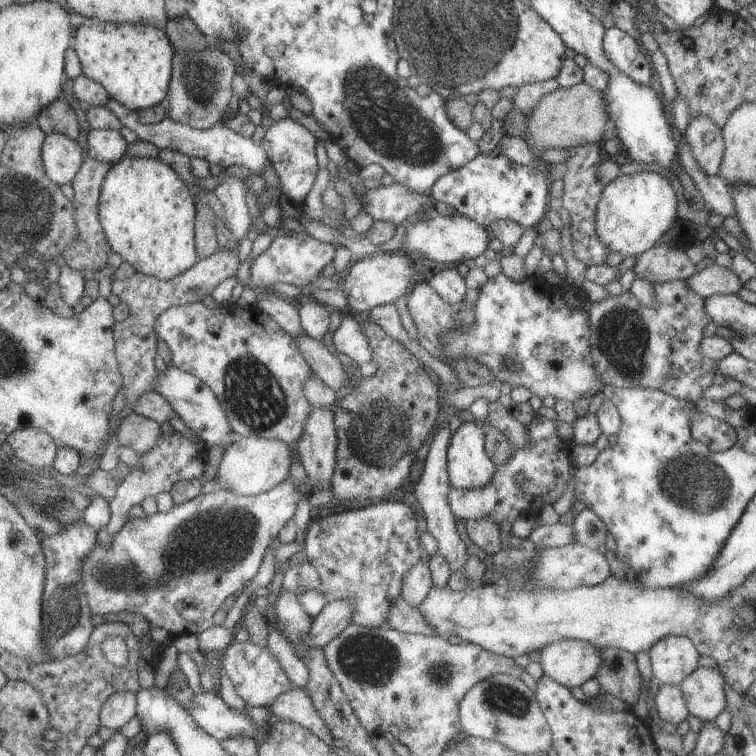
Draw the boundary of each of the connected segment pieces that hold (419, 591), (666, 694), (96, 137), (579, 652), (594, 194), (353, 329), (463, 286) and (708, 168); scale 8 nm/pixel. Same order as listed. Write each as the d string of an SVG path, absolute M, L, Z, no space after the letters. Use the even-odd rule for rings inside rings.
M418 560L404 576L402 595L414 607L421 604L429 592L434 587L434 578L432 577L429 562Z
M659 685L654 696L659 722L679 724L688 715L679 685Z
M93 129L86 140L89 142L89 158L104 163L119 163L128 152L123 134L115 129Z
M575 639L557 640L539 650L541 653L540 666L543 675L549 675L555 682L568 689L581 686L585 680L594 678L601 662L600 650L589 641Z
M587 143L580 147L565 149L569 154L569 159L563 164L566 166L566 172L561 179L564 182L562 197L560 198L561 207L567 210L569 215L568 228L572 238L572 250L575 258L584 264L585 267L591 265L605 264L605 256L610 250L601 244L594 231L594 212L597 201L599 200L603 186L597 181L594 169L597 162L602 161L602 148L597 146L598 143Z
M354 314L343 316L340 326L332 336L338 354L345 353L354 359L357 364L373 361L373 351L368 338L363 332L362 323L354 318Z
M439 267L434 271L434 276L429 282L449 304L454 305L465 301L468 284L466 272L462 267Z
M701 115L689 121L684 136L690 144L697 164L708 175L717 175L724 151L722 127Z

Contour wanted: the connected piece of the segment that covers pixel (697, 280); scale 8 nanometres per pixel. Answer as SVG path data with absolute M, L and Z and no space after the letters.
M716 263L703 268L700 272L695 271L684 280L684 283L691 292L703 298L714 294L730 295L741 286L739 278L731 269Z

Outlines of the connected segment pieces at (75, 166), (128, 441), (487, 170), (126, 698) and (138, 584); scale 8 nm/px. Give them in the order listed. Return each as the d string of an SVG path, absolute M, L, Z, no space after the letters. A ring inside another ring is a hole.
M61 133L46 135L42 155L47 174L60 185L71 184L87 159L83 156L81 144Z
M131 412L120 424L120 429L115 437L122 446L129 446L139 456L142 456L152 451L162 436L159 422Z
M479 153L469 164L443 175L431 190L434 200L441 200L457 210L457 213L476 220L489 228L490 224L501 219L509 219L522 227L536 226L545 217L545 206L551 196L547 190L547 178L537 168L516 164L503 154Z
M120 692L111 695L100 712L102 725L118 731L138 716L138 694Z
M289 479L267 492L252 497L245 495L239 496L227 489L215 487L212 492L207 494L200 493L197 496L193 496L182 505L177 505L172 511L166 513L158 511L152 515L147 515L144 518L130 518L128 522L122 526L122 529L117 534L113 535L112 541L108 547L103 543L99 543L98 540L98 543L93 547L92 553L89 553L88 557L84 560L82 566L83 576L92 613L94 615L118 614L123 611L139 613L150 622L152 627L157 628L158 626L164 628L169 632L170 636L175 637L193 634L193 632L202 633L203 631L213 628L215 626L215 614L217 614L219 606L221 606L223 602L225 602L225 598L231 596L233 592L241 592L245 589L248 586L248 583L259 574L269 544L273 542L275 536L280 534L285 523L288 523L289 520L294 517L293 514L297 512L297 504L301 502L301 498L303 498L303 496L307 498L311 493L311 488L307 488L305 494L301 494L301 492L295 488L295 484Z

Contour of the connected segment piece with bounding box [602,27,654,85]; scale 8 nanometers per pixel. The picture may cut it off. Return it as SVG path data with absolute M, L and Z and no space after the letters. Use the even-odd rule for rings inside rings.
M617 27L604 30L602 49L605 56L624 75L639 84L650 85L654 70L648 54L645 53L631 36Z

